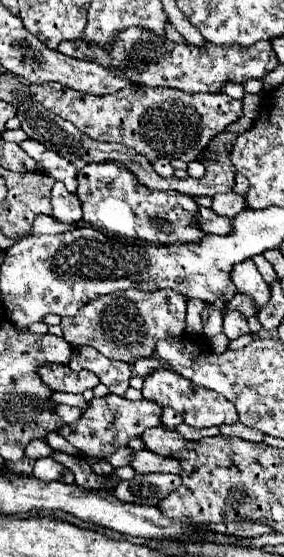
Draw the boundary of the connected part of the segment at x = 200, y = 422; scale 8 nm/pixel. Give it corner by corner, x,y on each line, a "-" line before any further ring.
156,370
144,378
142,386
142,396
146,400
152,400
160,404
162,408
170,406
178,410
184,416
184,422
194,428
210,428
210,426
220,426
220,424
234,424
238,422
238,412
236,408
218,396
218,392
210,392
206,388
198,388
196,384
190,384
190,380
178,376
172,370

